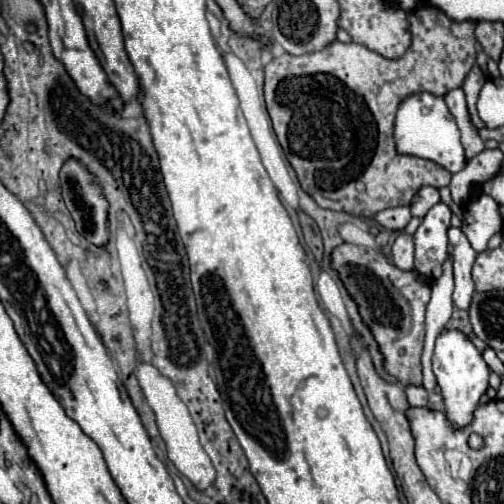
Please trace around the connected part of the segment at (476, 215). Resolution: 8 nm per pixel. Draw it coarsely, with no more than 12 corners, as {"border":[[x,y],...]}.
{"border":[[488,194],[466,208],[462,230],[484,252],[502,230],[496,200]]}

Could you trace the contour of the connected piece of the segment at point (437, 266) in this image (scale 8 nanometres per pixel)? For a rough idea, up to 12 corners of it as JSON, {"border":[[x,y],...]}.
{"border":[[438,202],[414,234],[414,268],[430,282],[448,258],[452,210]]}

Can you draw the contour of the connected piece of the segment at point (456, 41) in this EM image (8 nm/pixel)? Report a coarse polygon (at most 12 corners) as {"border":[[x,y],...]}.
{"border":[[428,4],[398,60],[336,40],[266,64],[274,132],[322,208],[370,218],[452,174],[396,152],[410,94],[476,62]]}

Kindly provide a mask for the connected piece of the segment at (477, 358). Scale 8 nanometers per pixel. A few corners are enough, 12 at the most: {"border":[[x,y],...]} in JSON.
{"border":[[460,330],[436,338],[432,368],[452,426],[472,422],[488,366]]}

